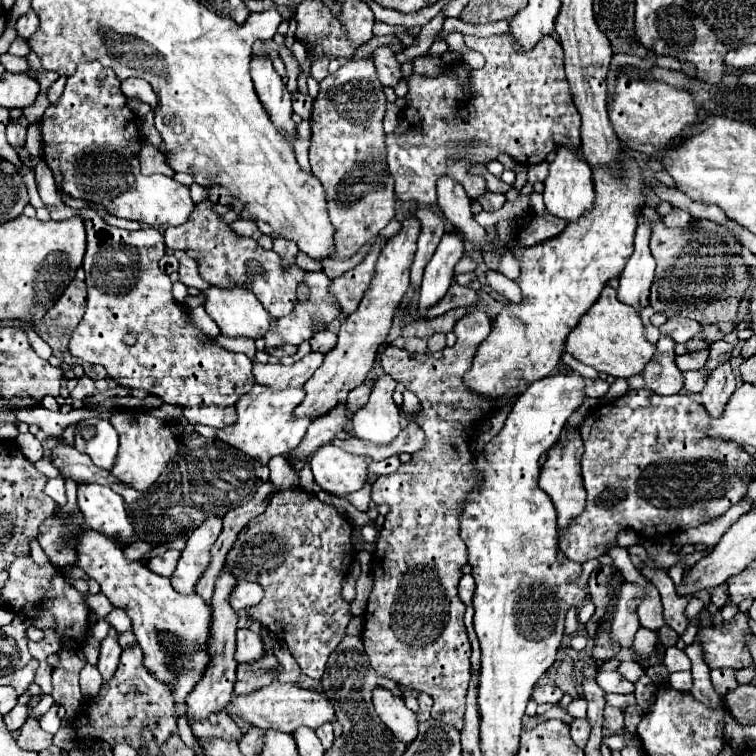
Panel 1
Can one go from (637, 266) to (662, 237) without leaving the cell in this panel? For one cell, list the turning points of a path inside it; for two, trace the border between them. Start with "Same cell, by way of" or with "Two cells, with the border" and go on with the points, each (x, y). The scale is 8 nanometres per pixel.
Two cells, with the border (645, 217), (649, 217), (654, 222), (650, 251), (656, 260), (655, 279), (650, 289), (649, 305)

